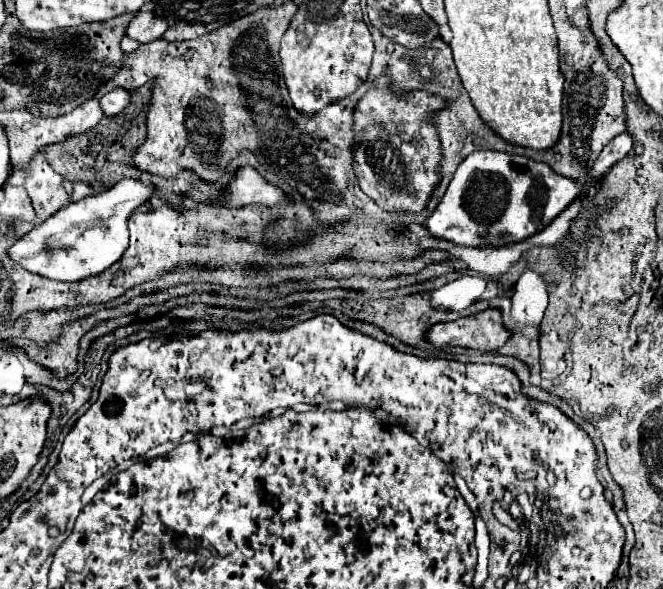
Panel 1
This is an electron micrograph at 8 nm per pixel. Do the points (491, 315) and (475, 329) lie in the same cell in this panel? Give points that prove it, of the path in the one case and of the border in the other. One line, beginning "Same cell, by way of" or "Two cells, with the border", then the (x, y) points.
Same cell, by way of (482, 320)

